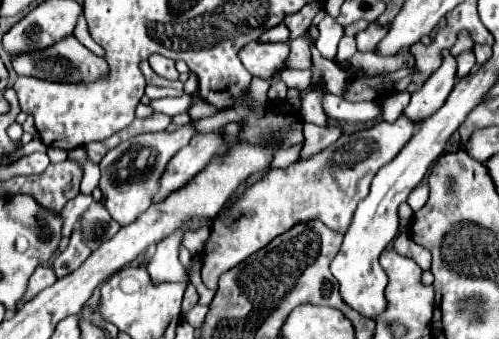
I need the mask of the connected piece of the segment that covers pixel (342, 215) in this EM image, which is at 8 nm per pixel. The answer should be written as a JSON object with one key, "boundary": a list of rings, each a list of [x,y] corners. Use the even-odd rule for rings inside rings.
{"boundary":[[[399,117],[395,123],[379,121],[369,129],[341,135],[335,143],[309,159],[299,159],[285,169],[271,169],[261,181],[247,187],[213,219],[211,235],[201,255],[203,283],[217,289],[217,279],[221,273],[239,265],[301,221],[317,219],[329,229],[345,233],[357,203],[369,193],[373,177],[383,165],[397,157],[401,147],[411,139],[413,131],[415,127],[407,117]]]}

